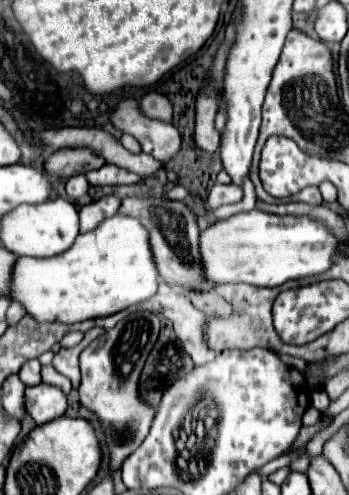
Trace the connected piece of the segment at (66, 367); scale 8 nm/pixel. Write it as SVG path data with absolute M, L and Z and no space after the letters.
M90 329L84 333L84 339L76 345L76 347L70 347L70 349L60 349L56 355L54 355L54 369L62 375L66 375L74 387L80 385L80 367L78 367L78 355L80 351L90 343L94 341L100 333L104 333L104 329Z

